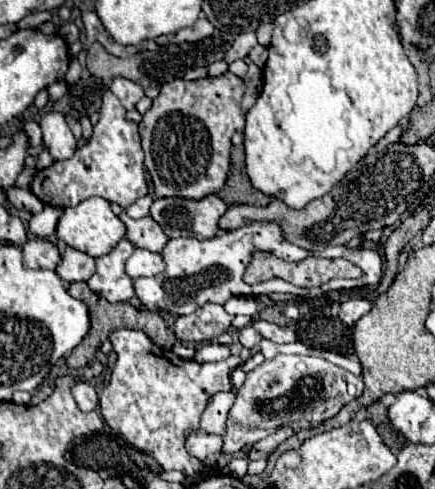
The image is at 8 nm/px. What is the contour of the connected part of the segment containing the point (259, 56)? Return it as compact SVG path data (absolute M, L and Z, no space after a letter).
M256 44L248 56L250 56L250 60L252 60L256 66L260 66L260 68L262 68L262 66L264 66L264 62L266 62L266 58L268 58L268 50L266 50L264 46Z

